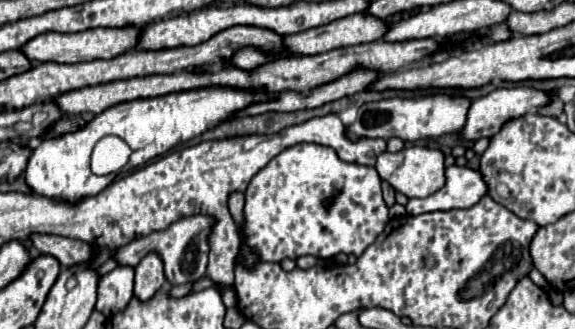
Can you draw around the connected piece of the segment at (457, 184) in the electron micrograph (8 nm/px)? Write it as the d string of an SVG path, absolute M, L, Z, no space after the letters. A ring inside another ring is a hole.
M449 166L445 186L427 198L409 200L407 212L423 214L433 210L471 208L483 196L487 196L487 182L483 182L483 174L479 174L479 170L467 166Z

